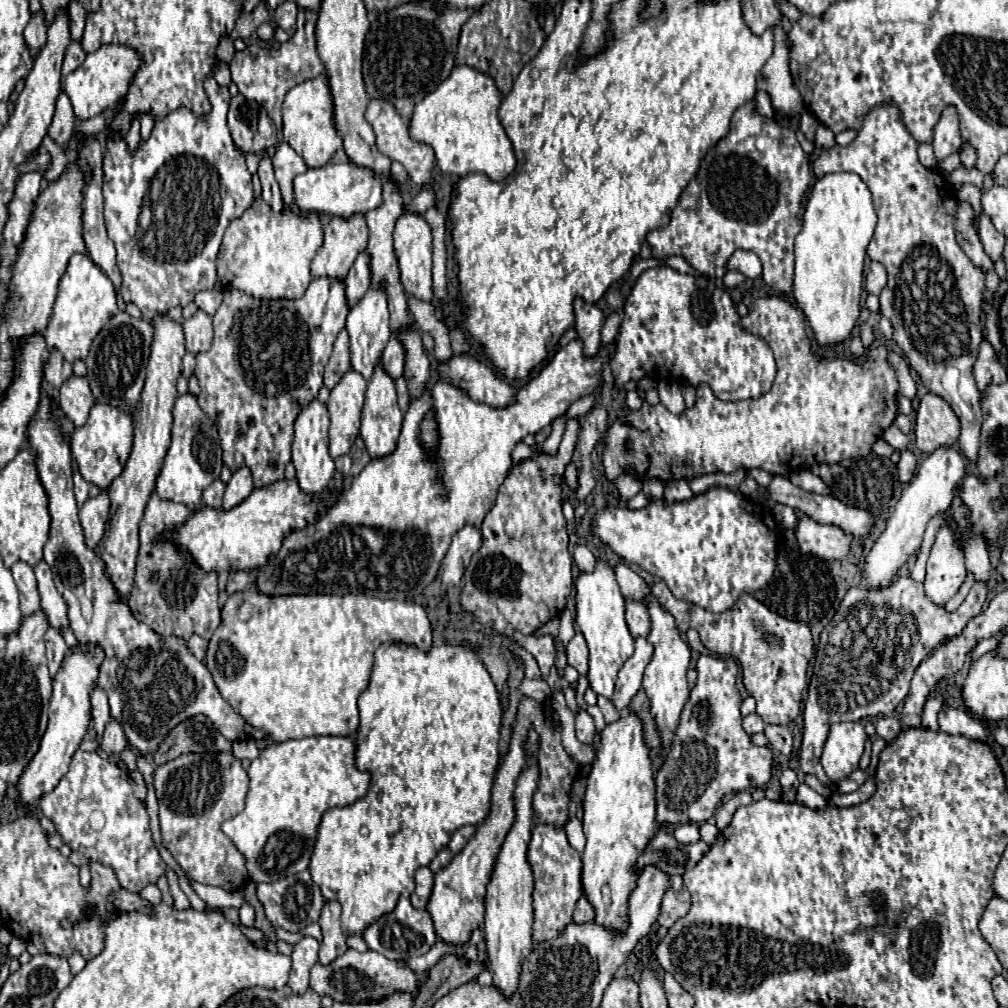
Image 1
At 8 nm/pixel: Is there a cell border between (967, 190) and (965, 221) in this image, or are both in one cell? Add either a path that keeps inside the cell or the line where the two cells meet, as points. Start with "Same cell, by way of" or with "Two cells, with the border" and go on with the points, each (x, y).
Two cells, with the border (958, 199), (968, 201), (968, 203), (971, 203), (972, 207), (974, 208), (974, 213), (978, 217)

